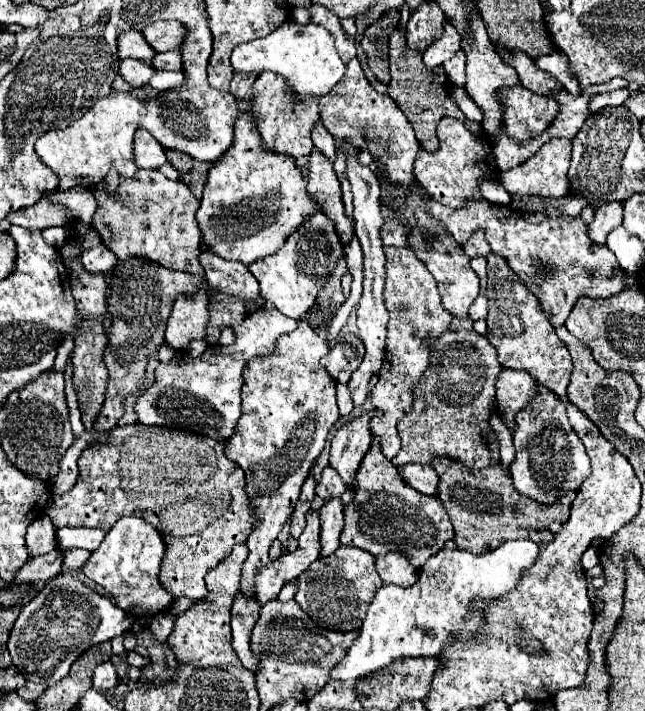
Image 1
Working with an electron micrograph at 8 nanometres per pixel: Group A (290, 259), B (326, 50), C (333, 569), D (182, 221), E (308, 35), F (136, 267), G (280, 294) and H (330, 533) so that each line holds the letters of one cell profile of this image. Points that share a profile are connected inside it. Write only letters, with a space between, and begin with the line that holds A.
A G
B E
C
D
F
H

